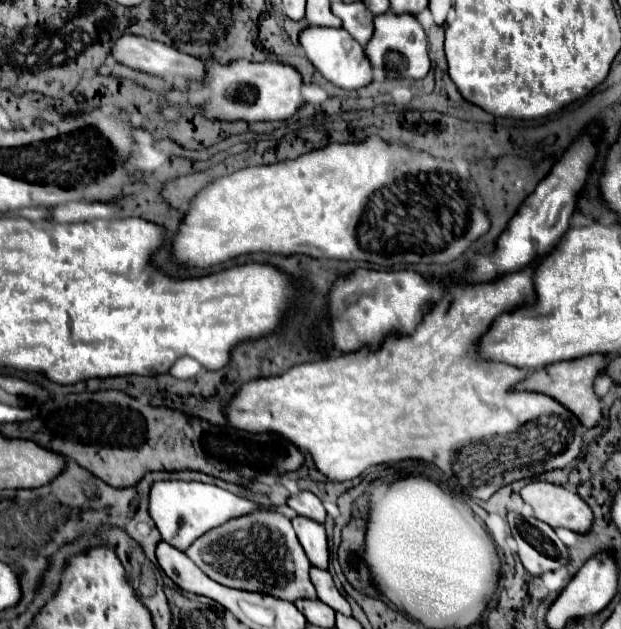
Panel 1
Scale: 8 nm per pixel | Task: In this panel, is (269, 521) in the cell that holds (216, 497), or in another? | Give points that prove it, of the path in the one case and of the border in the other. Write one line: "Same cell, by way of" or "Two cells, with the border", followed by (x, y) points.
Two cells, with the border (203, 535), (213, 528), (222, 526), (233, 518), (248, 516), (250, 513), (255, 513), (259, 510), (278, 512), (292, 521)

